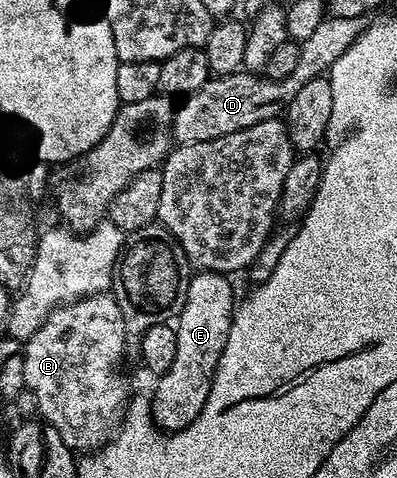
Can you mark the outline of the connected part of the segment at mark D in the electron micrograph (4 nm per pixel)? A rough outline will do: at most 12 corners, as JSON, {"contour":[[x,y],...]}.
{"contour":[[325,17],[286,80],[213,76],[172,115],[179,145],[280,118],[358,40],[364,18]]}

